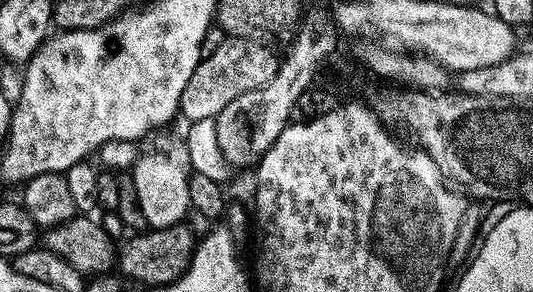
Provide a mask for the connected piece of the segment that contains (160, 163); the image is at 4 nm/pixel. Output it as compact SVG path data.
M159 137L154 138L155 149L140 152L138 161L134 168L130 170L129 176L133 179L133 183L137 187L137 203L141 207L141 211L145 211L145 219L151 229L169 229L173 225L178 225L184 220L183 216L189 213L192 208L190 201L190 176L189 166L190 157L186 144L182 140L179 141L175 137Z

